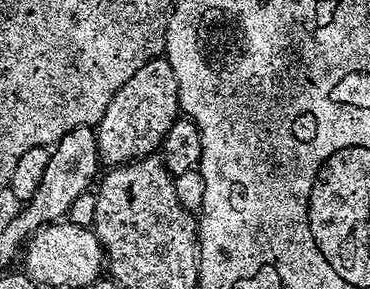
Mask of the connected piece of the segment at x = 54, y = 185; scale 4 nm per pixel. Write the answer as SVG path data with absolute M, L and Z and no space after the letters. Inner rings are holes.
M83 125L70 131L61 141L56 142L44 186L23 206L24 214L18 217L18 223L20 219L22 228L35 231L41 226L67 218L71 214L75 200L93 188L101 172L100 165L102 166L102 156L95 128L91 125ZM96 172L98 172L97 177ZM92 180L94 180L93 185Z

